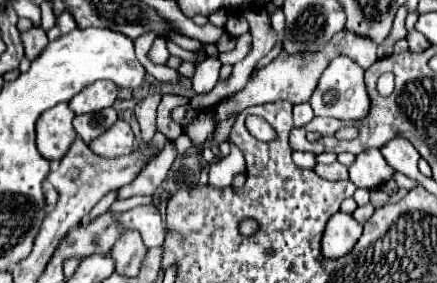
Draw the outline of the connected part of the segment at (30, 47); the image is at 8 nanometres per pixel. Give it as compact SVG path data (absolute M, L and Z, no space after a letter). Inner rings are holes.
M31 27L29 31L23 31L21 33L21 41L23 41L23 47L25 47L25 55L33 61L43 49L45 45L49 43L47 41L47 35L41 27Z

